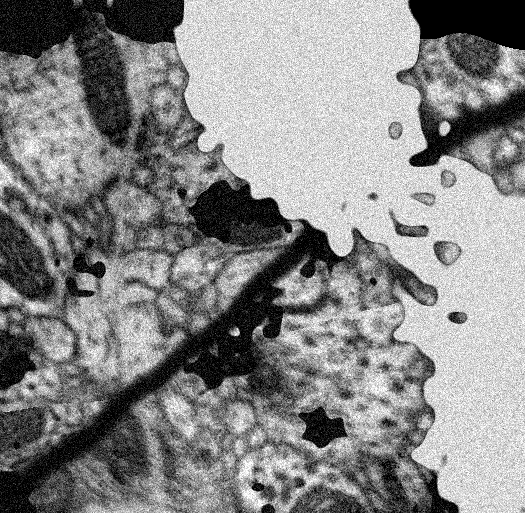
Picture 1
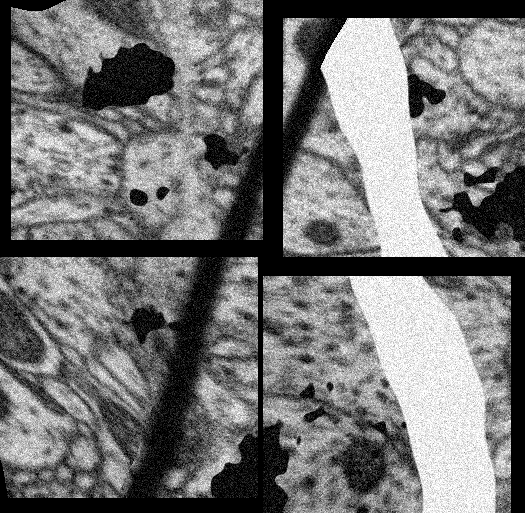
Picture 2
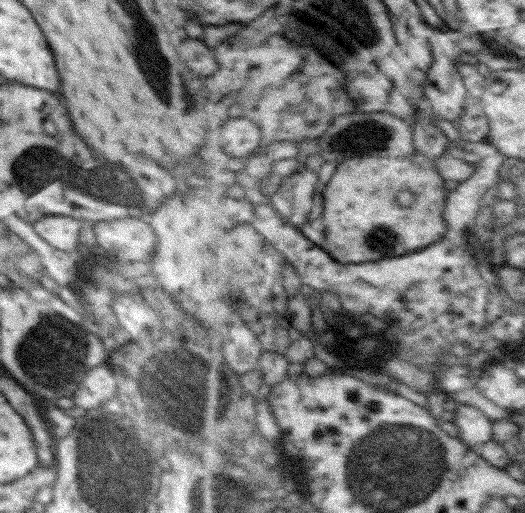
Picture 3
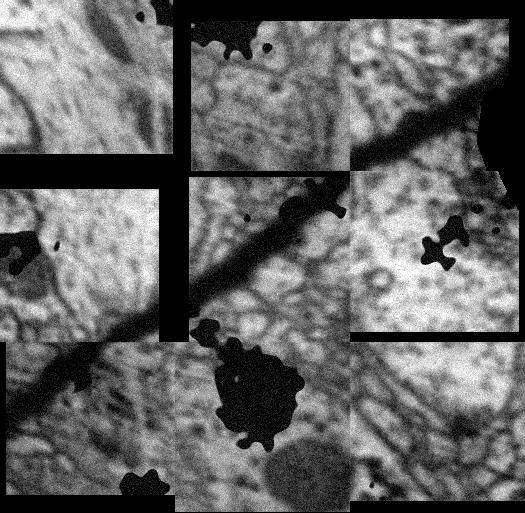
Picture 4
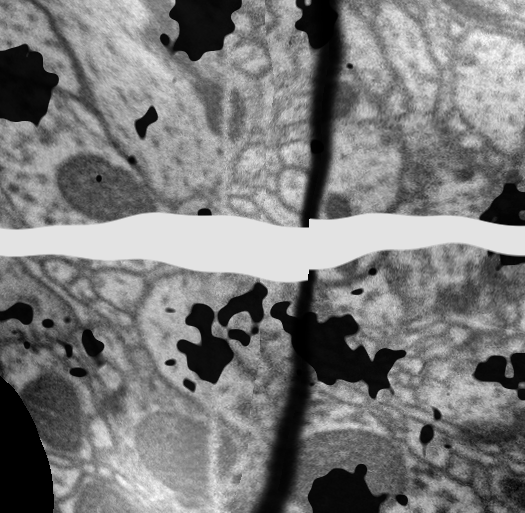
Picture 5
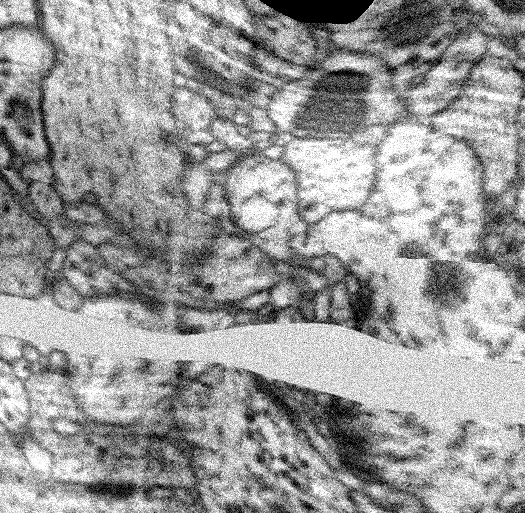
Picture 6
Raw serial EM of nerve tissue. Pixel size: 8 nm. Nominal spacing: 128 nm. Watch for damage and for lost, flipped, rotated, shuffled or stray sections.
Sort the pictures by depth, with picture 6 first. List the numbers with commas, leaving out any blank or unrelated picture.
6, 4, 5, 3, 1, 2

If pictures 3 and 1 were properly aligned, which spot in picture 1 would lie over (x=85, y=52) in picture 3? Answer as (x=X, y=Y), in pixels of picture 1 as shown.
(x=34, y=112)

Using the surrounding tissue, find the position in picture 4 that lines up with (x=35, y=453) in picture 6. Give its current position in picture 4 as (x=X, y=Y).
(x=55, y=453)

